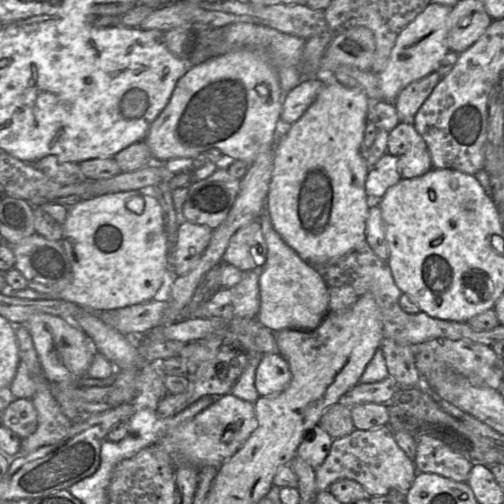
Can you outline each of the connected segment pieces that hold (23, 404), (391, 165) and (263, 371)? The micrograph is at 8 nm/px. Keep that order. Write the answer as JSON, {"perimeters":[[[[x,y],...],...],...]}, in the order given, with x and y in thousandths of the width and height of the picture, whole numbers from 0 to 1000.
{"perimeters":[[[[30,792],[12,810],[4,843],[50,871],[69,859],[75,845],[71,812],[60,792]]],[[[768,302],[732,335],[724,363],[726,383],[738,399],[754,399],[766,379],[796,353],[786,313]]],[[[526,700],[508,730],[506,768],[516,786],[546,784],[573,764],[577,746],[573,722],[562,706]]]]}

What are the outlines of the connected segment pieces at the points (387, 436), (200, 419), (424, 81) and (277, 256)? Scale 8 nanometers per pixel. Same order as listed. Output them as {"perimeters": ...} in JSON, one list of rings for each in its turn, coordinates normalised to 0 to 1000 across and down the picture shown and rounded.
{"perimeters":[[[[770,843],[726,855],[704,851],[694,863],[661,873],[651,905],[625,929],[627,978],[651,972],[663,956],[677,950],[716,960],[732,988],[766,984],[776,972],[808,978],[827,938],[821,917],[790,885]]],[[[452,780],[383,829],[351,843],[313,879],[337,901],[349,927],[355,921],[437,925],[484,881],[508,847],[504,802]]],[[[867,141],[825,159],[794,181],[782,208],[796,240],[819,238],[833,212],[853,190],[863,171],[875,159],[875,151]]],[[[526,413],[514,431],[530,484],[530,510],[514,534],[516,611],[508,635],[548,659],[562,653],[617,657],[653,621],[653,569],[617,524],[603,518],[546,458],[536,425]]]]}

